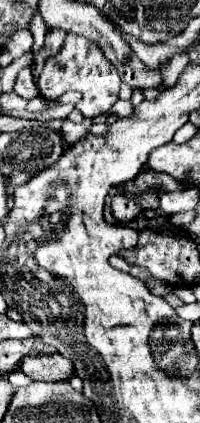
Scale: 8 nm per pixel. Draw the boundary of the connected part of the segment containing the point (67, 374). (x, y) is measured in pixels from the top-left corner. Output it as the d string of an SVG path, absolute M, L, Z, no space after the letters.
M60 353L28 355L22 361L20 371L28 375L32 381L44 381L44 383L64 383L76 377L76 369L72 367L72 361L68 361Z

